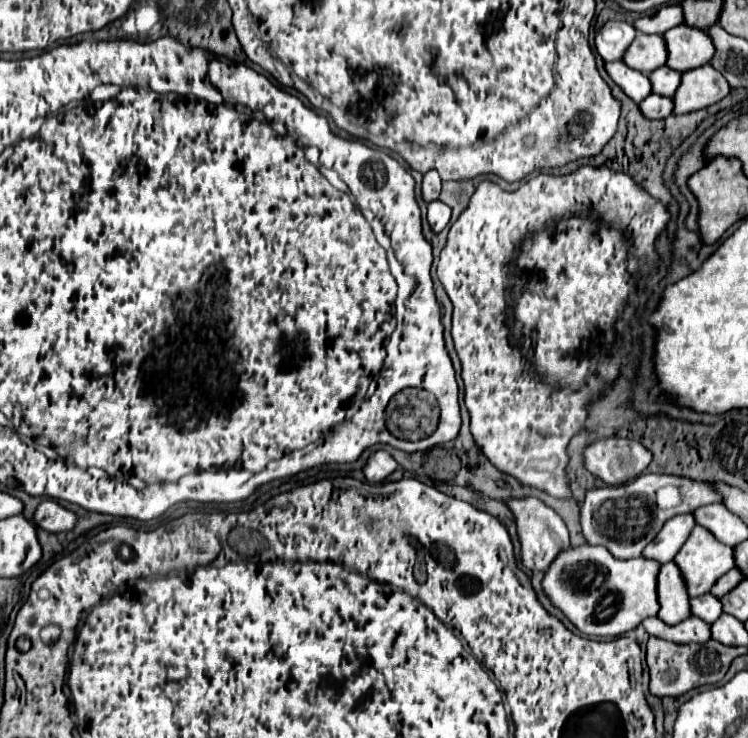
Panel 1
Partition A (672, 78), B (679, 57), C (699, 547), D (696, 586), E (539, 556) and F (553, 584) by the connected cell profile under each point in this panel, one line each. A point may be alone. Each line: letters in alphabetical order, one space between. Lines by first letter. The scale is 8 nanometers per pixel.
A
B
C D
E
F

